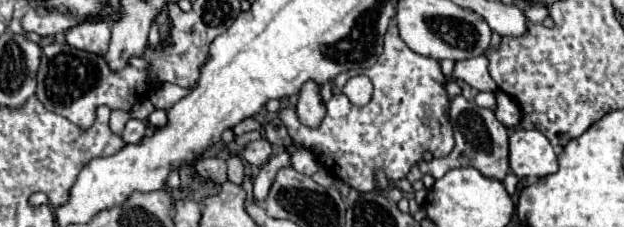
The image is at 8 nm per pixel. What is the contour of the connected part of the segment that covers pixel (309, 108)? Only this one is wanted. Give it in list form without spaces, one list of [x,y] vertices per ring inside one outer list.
[[[304,83],[302,91],[300,91],[300,99],[296,103],[296,113],[298,113],[298,119],[302,125],[306,125],[310,129],[320,127],[320,123],[326,115],[326,109],[320,99],[320,87],[316,83]]]

